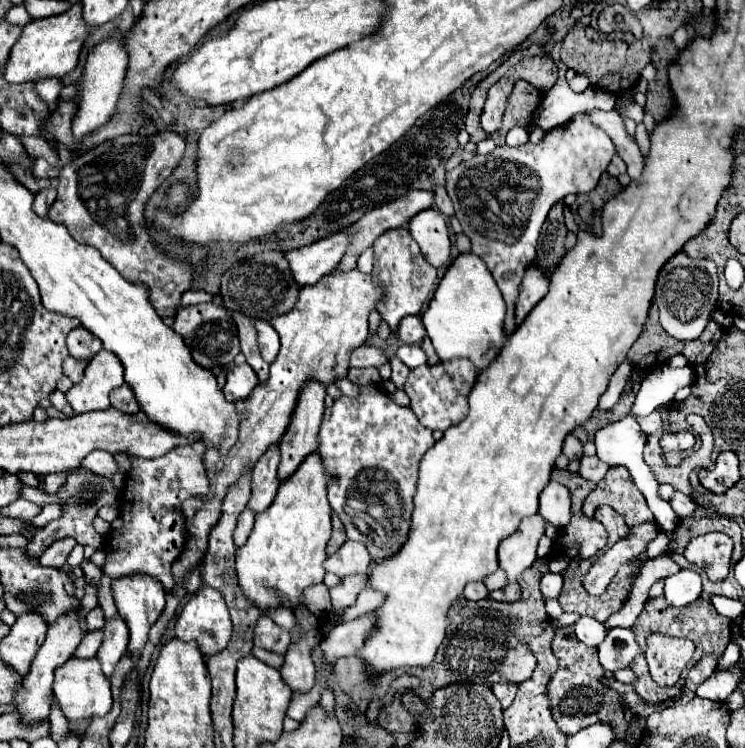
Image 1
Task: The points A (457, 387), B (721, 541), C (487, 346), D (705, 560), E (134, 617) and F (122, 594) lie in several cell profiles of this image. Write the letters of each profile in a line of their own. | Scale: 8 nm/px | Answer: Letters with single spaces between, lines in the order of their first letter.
A
B D
C
E F

